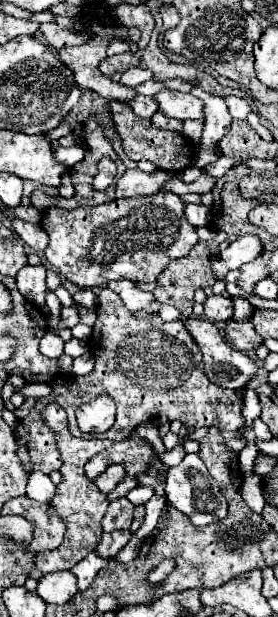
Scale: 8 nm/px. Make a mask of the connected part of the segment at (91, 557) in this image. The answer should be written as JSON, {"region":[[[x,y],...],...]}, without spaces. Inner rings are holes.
{"region":[[[90,552],[84,560],[80,560],[80,562],[72,568],[74,576],[78,578],[78,590],[80,590],[80,592],[86,590],[86,588],[92,584],[92,580],[96,578],[96,574],[98,574],[102,568],[106,568],[106,564],[108,564],[108,560],[96,556],[96,552]]]}

